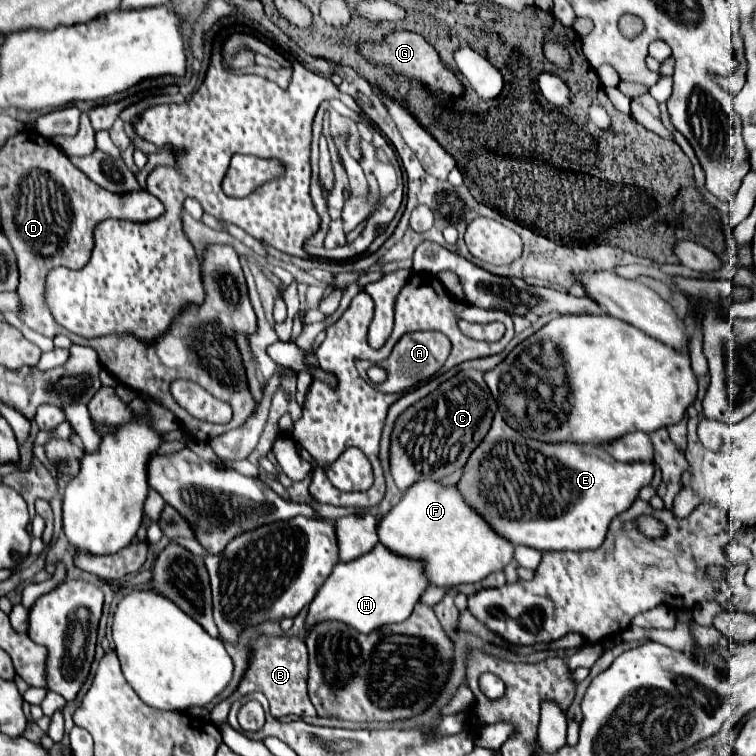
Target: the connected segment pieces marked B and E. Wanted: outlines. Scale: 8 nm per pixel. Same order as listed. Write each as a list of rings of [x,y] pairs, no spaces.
[[[260,635],[250,643],[250,657],[248,657],[250,665],[238,685],[238,689],[226,697],[224,701],[220,701],[214,709],[212,709],[212,721],[214,725],[220,725],[226,721],[230,705],[234,701],[248,695],[252,692],[262,692],[269,701],[270,713],[276,719],[286,717],[286,715],[298,715],[298,717],[314,717],[316,709],[308,697],[308,651],[306,651],[306,643],[300,637],[288,637],[288,635],[280,635],[280,637],[266,637]]]
[[[496,413],[488,435],[468,459],[458,487],[468,503],[492,525],[492,529],[496,529],[502,537],[508,537],[514,545],[528,545],[540,551],[586,551],[598,549],[604,543],[610,521],[636,501],[640,489],[650,485],[652,477],[654,463],[620,463],[598,445],[570,441],[542,443],[528,439],[520,431],[514,431],[502,415]]]

